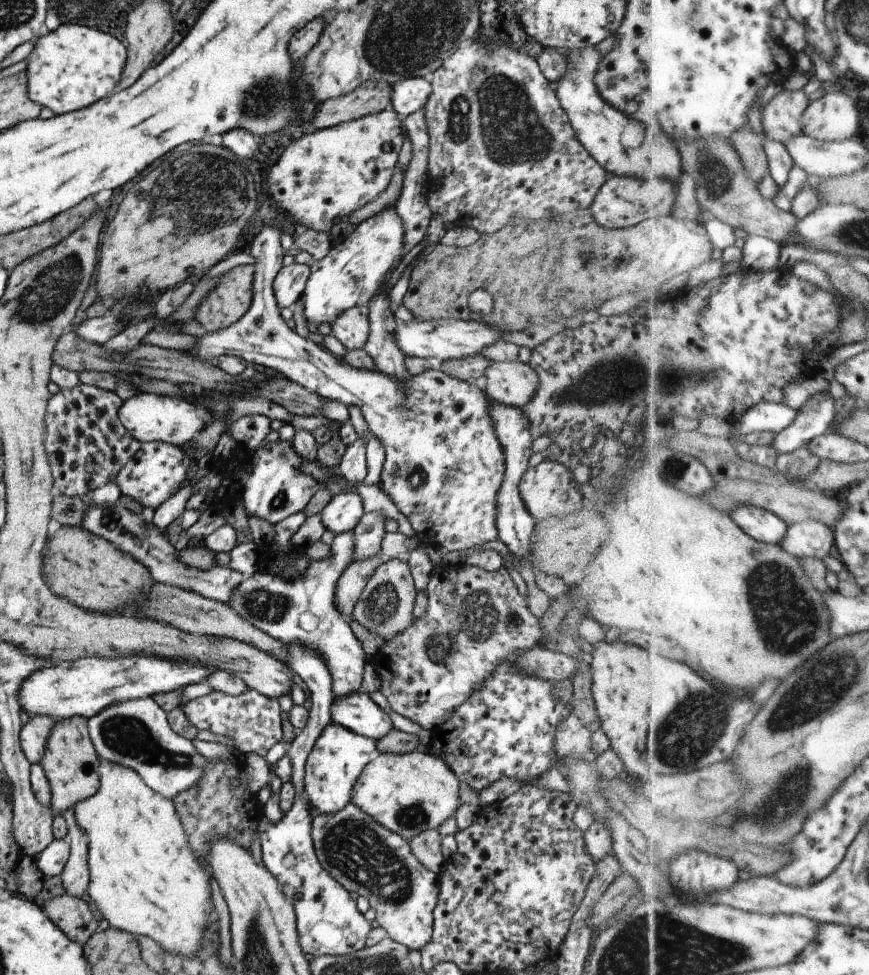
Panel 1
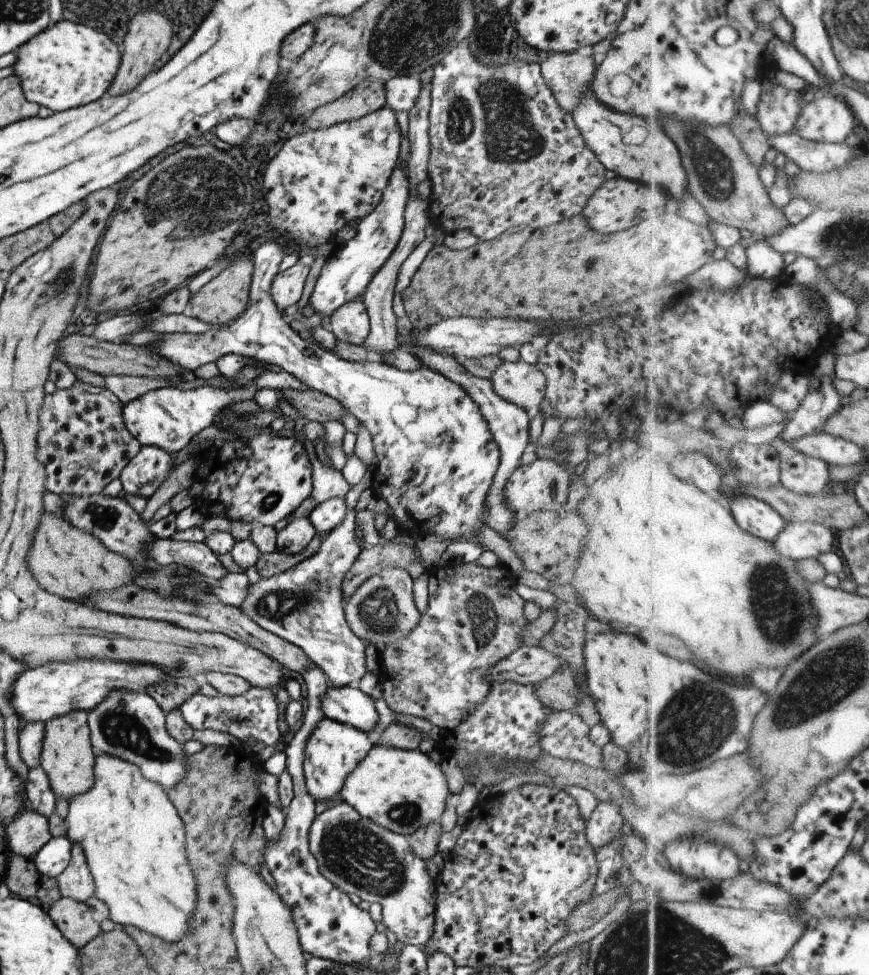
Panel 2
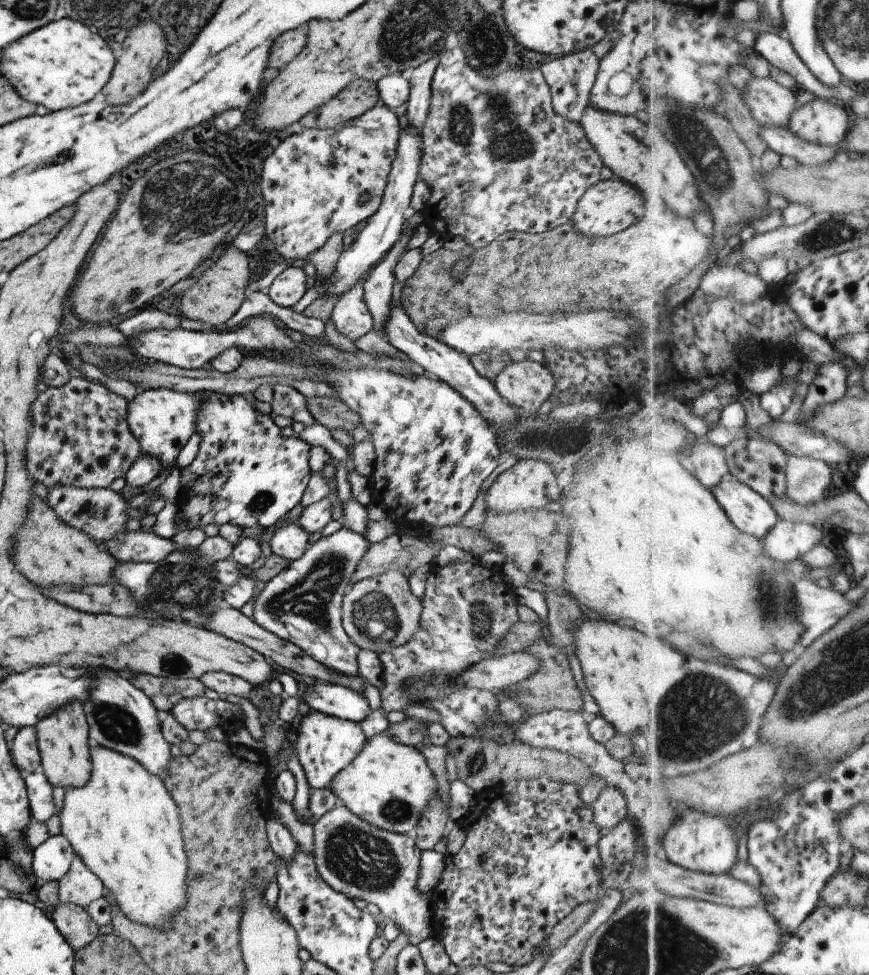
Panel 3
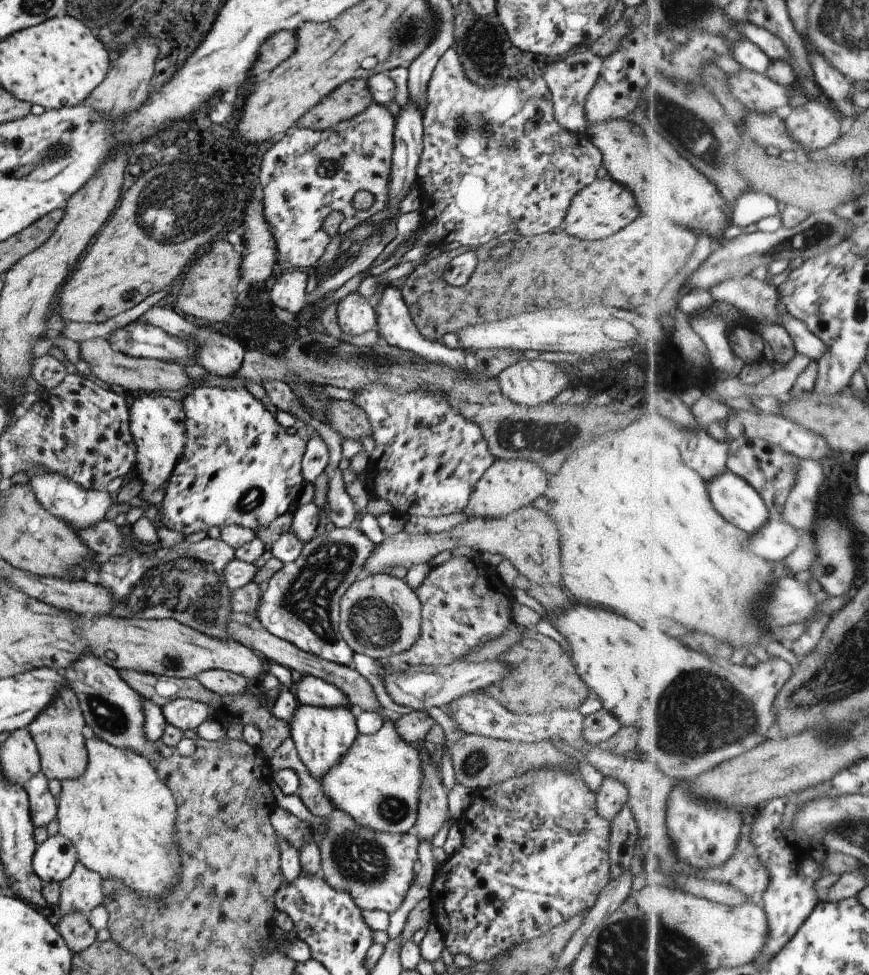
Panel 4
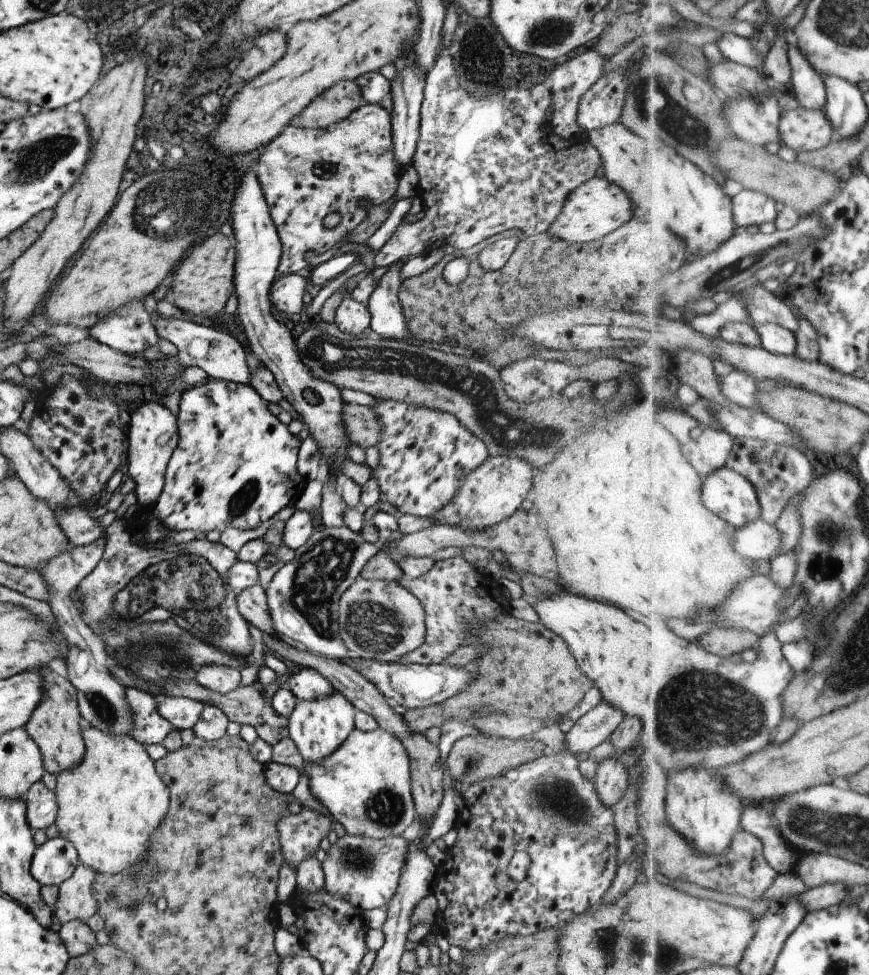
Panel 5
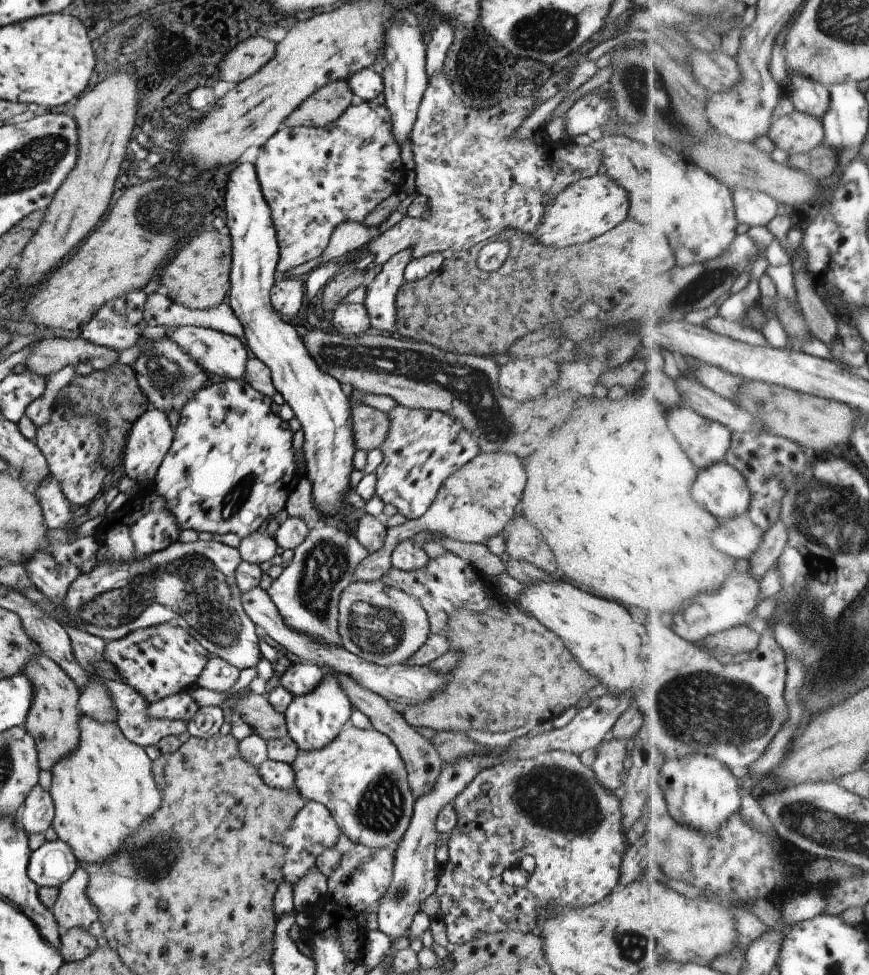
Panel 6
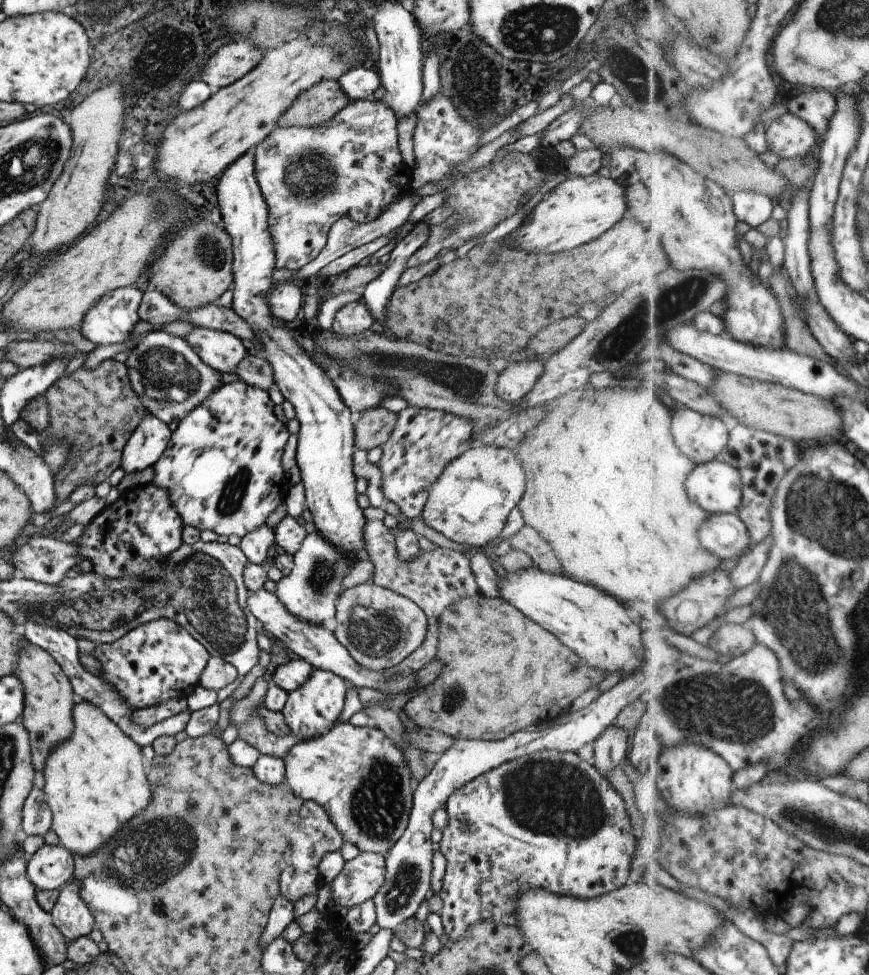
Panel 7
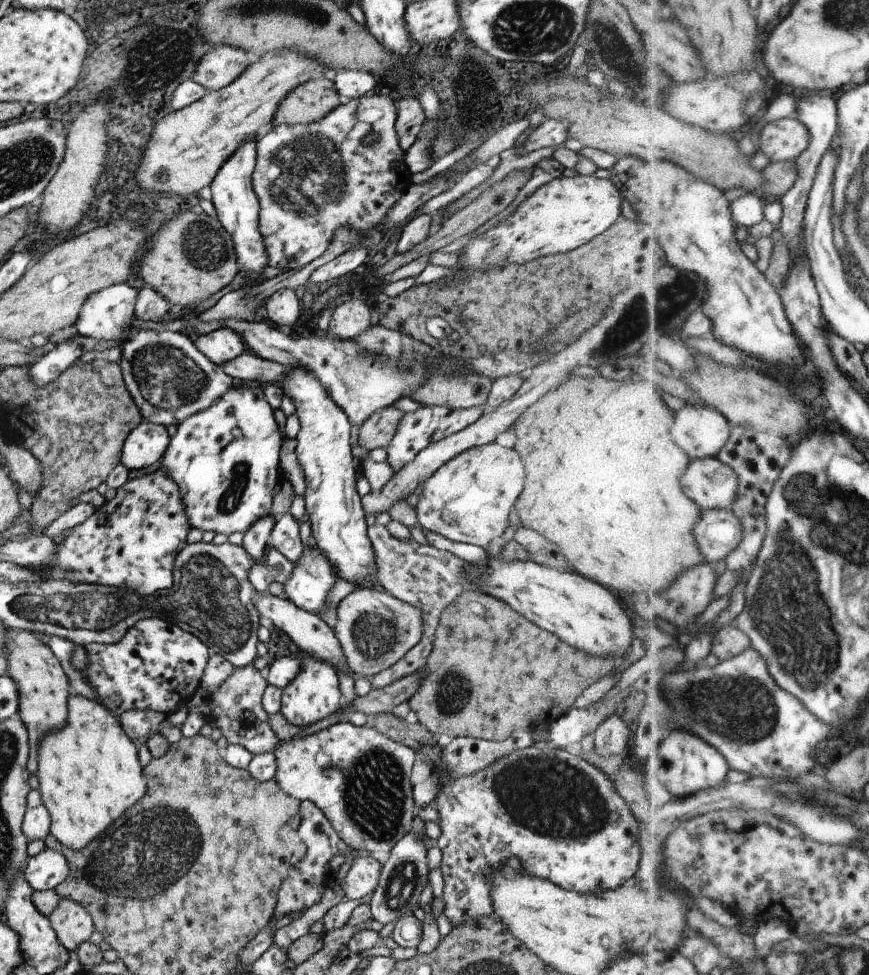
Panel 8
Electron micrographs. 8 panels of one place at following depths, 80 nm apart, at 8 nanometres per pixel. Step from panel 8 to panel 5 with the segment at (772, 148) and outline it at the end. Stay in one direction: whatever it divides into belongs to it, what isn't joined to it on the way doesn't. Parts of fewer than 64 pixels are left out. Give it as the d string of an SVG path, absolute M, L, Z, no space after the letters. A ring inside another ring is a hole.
M797 107L779 117L783 145L796 153L816 152L835 140L835 132L824 111Z

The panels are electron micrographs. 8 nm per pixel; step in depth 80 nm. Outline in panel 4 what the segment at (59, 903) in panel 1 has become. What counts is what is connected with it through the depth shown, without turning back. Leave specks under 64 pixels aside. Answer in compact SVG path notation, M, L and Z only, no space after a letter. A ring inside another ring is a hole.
M67 913L57 922L57 932L72 954L77 954L96 941L96 930L82 913Z

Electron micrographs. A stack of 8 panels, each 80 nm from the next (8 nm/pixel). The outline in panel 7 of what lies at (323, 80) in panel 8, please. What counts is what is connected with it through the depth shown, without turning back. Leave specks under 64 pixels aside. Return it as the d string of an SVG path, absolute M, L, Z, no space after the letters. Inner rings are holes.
M322 80L301 91L299 96L278 116L280 127L317 126L329 120L349 101L338 82Z

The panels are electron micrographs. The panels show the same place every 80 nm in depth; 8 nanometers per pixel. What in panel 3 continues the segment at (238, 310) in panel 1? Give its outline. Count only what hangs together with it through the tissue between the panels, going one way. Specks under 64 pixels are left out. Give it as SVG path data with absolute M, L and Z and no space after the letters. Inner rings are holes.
M229 245L210 266L197 277L187 291L180 298L179 314L191 320L199 320L212 326L219 326L229 320L241 302L246 298L243 295L243 284L251 281L252 259L250 254L242 253L233 245Z

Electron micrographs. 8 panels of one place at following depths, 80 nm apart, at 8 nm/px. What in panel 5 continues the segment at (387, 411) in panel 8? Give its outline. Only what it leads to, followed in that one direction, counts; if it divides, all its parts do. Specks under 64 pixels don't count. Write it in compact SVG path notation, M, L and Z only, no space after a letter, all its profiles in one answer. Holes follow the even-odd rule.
M345 403L342 423L348 434L349 443L365 449L369 446L375 447L379 442L382 424L371 407Z

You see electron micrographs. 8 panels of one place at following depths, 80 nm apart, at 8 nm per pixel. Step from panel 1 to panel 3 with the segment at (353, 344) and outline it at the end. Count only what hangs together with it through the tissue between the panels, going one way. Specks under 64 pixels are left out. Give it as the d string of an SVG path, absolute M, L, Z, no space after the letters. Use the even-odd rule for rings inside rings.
M388 250L381 254L381 258L369 266L367 272L361 274L350 290L345 291L332 308L330 319L335 328L349 340L354 341L374 328L370 310L363 298L363 284L370 271L382 262L387 254Z

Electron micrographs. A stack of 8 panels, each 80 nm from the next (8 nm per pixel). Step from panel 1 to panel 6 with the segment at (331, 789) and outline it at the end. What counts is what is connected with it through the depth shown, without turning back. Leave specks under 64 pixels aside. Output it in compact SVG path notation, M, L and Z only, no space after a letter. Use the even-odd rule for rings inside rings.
M323 672L320 683L313 690L298 697L285 707L283 712L288 738L291 739L299 751L312 751L328 745L342 726L348 722L351 704L338 680L327 672Z

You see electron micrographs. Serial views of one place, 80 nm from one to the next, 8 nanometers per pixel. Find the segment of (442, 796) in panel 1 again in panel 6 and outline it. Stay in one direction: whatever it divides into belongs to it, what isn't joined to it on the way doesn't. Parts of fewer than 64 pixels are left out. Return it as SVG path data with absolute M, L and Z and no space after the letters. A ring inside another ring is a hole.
M347 722L328 745L312 751L298 750L289 766L294 774L292 786L299 796L323 805L340 833L353 844L362 844L370 849L389 847L398 842L408 827L415 796L408 787L404 762L395 745L375 729L358 729Z

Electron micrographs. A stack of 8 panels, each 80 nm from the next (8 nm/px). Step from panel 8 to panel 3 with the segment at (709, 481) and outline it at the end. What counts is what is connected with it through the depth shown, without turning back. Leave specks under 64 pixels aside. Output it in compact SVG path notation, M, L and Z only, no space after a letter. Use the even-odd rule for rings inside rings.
M739 479L721 481L713 493L735 526L744 533L764 539L779 522L780 516L772 504Z

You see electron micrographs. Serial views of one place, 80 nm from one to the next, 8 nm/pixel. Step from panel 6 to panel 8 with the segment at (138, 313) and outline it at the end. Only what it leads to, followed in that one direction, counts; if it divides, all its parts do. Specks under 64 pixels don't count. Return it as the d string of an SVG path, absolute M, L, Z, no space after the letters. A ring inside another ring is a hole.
M117 283L88 294L73 324L77 334L118 341L133 319L136 292L126 283Z

